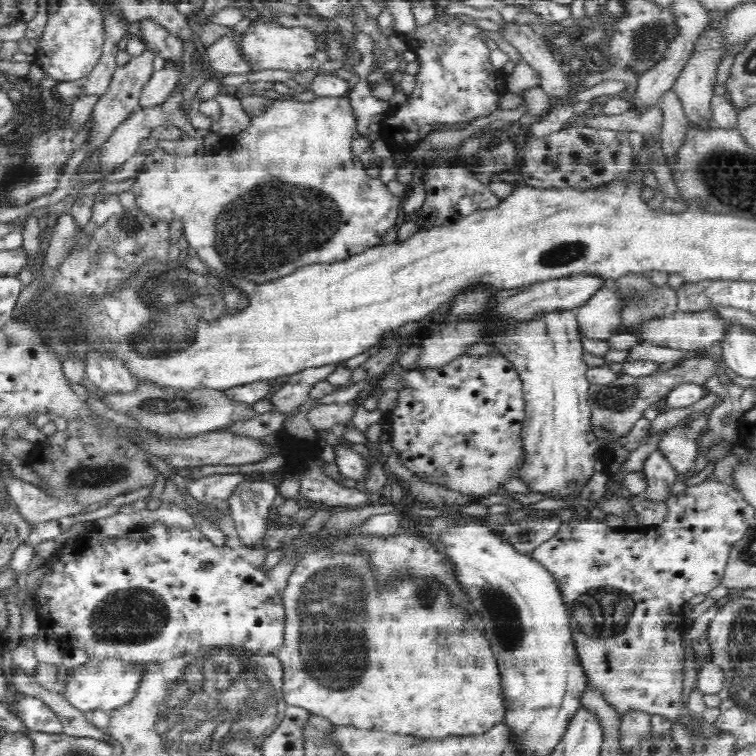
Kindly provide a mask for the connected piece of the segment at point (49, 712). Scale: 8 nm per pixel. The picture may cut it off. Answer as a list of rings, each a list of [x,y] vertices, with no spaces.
[[[25,695],[16,706],[17,715],[32,729],[57,733],[62,731],[56,713],[42,699]]]

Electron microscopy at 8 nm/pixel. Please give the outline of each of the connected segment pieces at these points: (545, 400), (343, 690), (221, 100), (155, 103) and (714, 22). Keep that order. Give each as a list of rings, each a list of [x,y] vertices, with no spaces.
[[[575,312],[572,313],[556,313],[552,316],[546,316],[538,322],[532,322],[532,324],[520,324],[520,326],[512,326],[508,328],[504,334],[500,334],[496,340],[492,340],[490,344],[497,348],[497,352],[506,357],[510,362],[514,363],[519,377],[521,378],[523,387],[523,409],[525,410],[525,417],[522,421],[522,428],[519,430],[519,448],[521,448],[521,459],[517,462],[517,467],[514,471],[514,476],[524,484],[524,488],[530,492],[530,494],[540,494],[542,498],[546,500],[568,500],[568,498],[577,499],[578,496],[582,496],[586,484],[590,482],[590,478],[596,474],[596,462],[598,462],[598,455],[600,454],[601,444],[594,433],[594,415],[592,414],[592,407],[590,407],[590,395],[589,390],[591,384],[585,377],[588,365],[582,360],[583,348],[579,341],[579,326],[575,317]]]
[[[309,548],[298,559],[299,562],[288,578],[288,584],[281,592],[281,601],[286,613],[285,640],[283,646],[275,652],[284,665],[283,699],[286,703],[326,715],[326,718],[329,718],[337,727],[352,726],[366,730],[394,731],[398,734],[424,736],[427,739],[441,739],[449,737],[450,734],[480,734],[482,730],[488,730],[494,722],[504,721],[508,710],[506,699],[502,696],[502,678],[496,666],[496,658],[480,628],[478,616],[468,604],[454,602],[450,588],[438,576],[416,576],[414,572],[412,574],[394,572],[394,574],[388,574],[388,580],[378,580],[378,570],[374,568],[372,557],[364,550]]]
[[[223,90],[215,100],[222,107],[222,116],[220,122],[212,124],[212,132],[218,132],[221,136],[232,136],[252,126],[253,114],[244,109],[239,97],[232,91]]]
[[[168,64],[158,72],[154,72],[144,88],[143,95],[139,101],[140,105],[143,108],[150,109],[162,107],[176,90],[178,73],[175,68]]]
[[[714,9],[709,11],[710,20],[704,26],[704,30],[698,35],[694,48],[688,58],[687,64],[684,64],[682,72],[675,78],[676,82],[672,84],[671,90],[676,93],[678,99],[682,102],[681,106],[686,113],[686,118],[692,123],[702,123],[708,125],[712,123],[710,120],[711,111],[710,102],[714,96],[713,88],[715,86],[718,66],[727,54],[729,46],[729,36],[725,34],[723,27],[731,20],[730,9]]]

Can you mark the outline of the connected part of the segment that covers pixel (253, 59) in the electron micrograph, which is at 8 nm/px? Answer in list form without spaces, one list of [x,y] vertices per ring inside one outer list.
[[[266,18],[252,22],[242,40],[243,52],[252,65],[253,71],[265,69],[280,69],[290,72],[305,71],[318,65],[316,52],[318,44],[309,30],[277,26]]]

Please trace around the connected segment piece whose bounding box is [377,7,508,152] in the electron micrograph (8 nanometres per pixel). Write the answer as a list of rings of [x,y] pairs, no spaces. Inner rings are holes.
[[[437,8],[437,18],[426,26],[419,27],[419,32],[408,35],[410,51],[419,57],[420,70],[417,74],[416,87],[404,100],[400,108],[394,108],[377,118],[380,128],[379,137],[386,142],[391,152],[394,150],[414,149],[434,132],[448,132],[468,128],[470,124],[488,118],[499,109],[500,98],[507,94],[508,75],[497,71],[489,61],[490,50],[483,42],[482,34],[473,25],[464,24],[458,19],[450,18]]]

